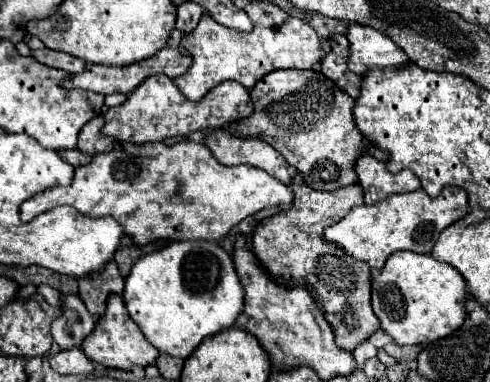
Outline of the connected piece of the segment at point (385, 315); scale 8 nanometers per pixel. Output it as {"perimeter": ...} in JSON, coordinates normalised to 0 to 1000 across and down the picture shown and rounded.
{"perimeter":[[[806,660],[790,675],[778,717],[761,728],[757,801],[765,812],[765,827],[778,843],[778,859],[810,901],[867,901],[867,895],[888,895],[896,885],[916,880],[949,838],[949,791],[953,791],[953,759],[941,717],[933,717],[924,696],[892,686],[876,665],[863,670],[851,660]]]}

